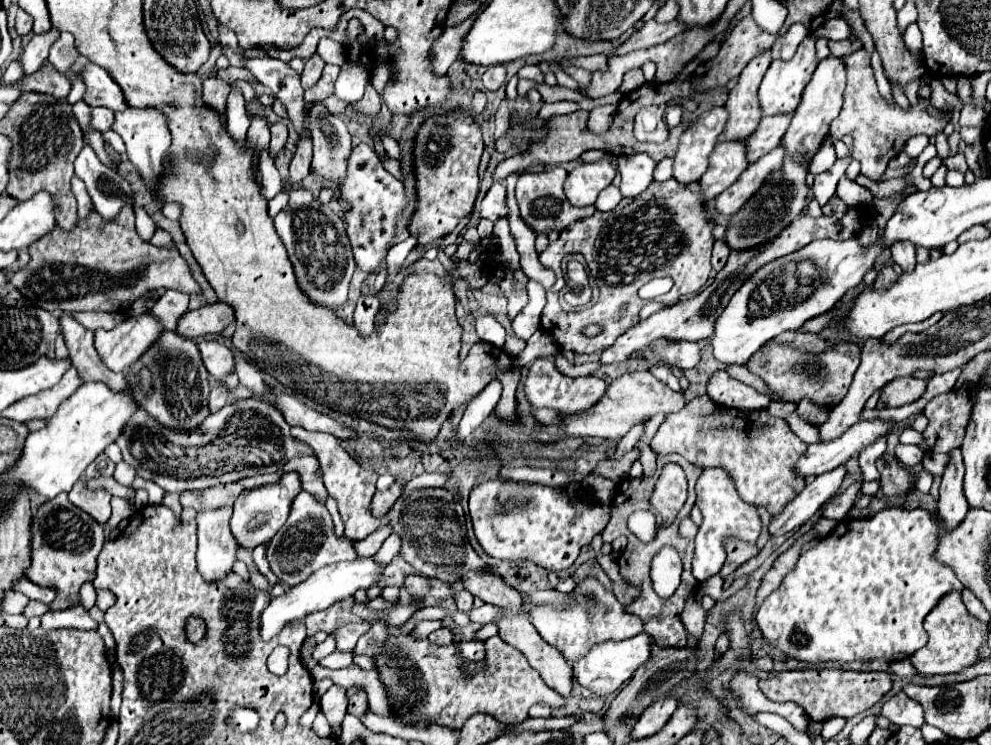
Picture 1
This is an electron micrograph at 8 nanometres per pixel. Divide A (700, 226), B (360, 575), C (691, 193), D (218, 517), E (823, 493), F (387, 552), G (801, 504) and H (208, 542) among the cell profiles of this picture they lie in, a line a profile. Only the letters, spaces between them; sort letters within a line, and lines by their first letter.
A C
B
D H
E G
F

